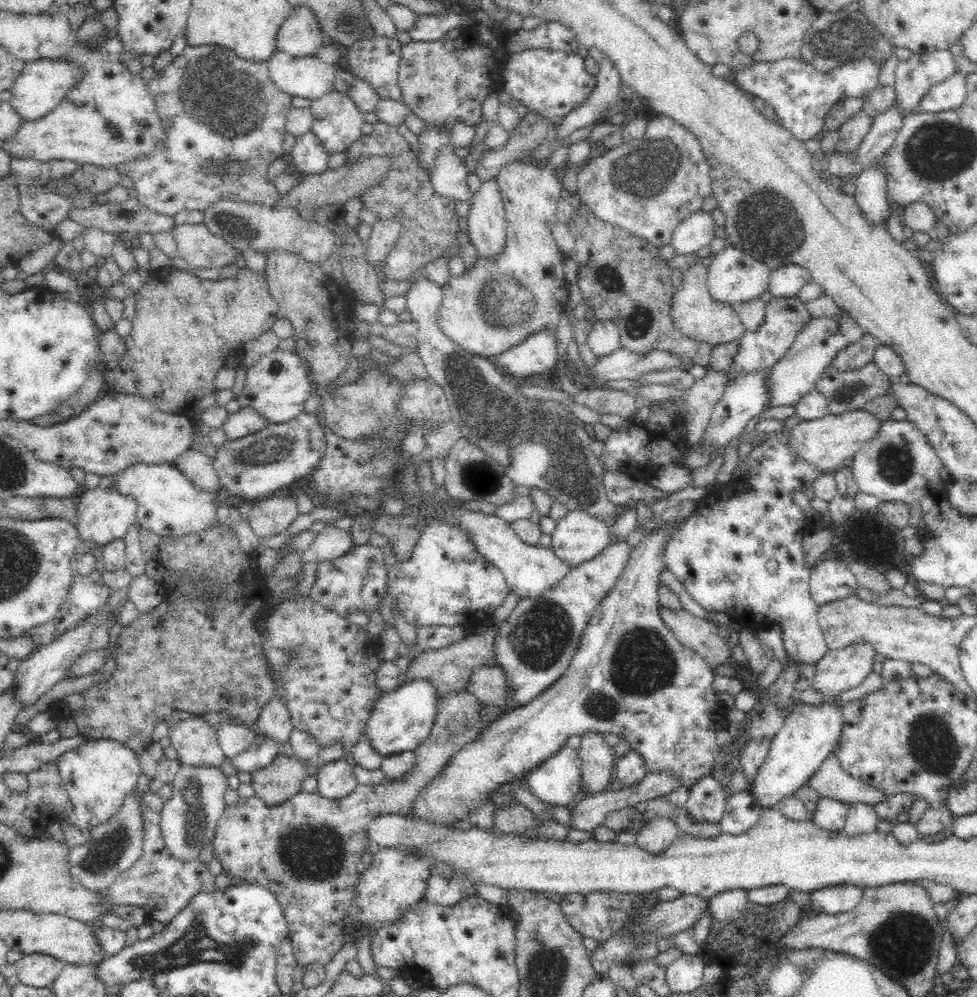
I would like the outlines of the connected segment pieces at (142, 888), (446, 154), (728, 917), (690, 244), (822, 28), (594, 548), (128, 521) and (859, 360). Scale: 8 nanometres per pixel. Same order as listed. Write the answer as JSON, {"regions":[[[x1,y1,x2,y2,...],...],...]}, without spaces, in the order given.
{"regions":[[[151,790,148,791,146,796,148,796,148,806,150,808,144,806,144,798,140,798,142,802,139,802,143,824,142,854,132,867,118,875,114,884,101,890,99,896,101,896,101,900,103,900,101,904,105,908,134,905,142,908,149,920,168,923,190,904,190,900,194,896,200,894,200,892,212,892,215,888,215,878,210,875,208,866,203,866,199,860,182,863,174,857,168,857,159,827,161,812,154,810,158,806,152,806,152,796,154,794]],[[450,144,438,152,437,166,430,176,432,185,444,198,471,203,474,193,468,188,468,170,456,159,453,151,454,146]],[[744,888,726,890,710,898,709,910,713,920,721,922,723,926,738,920,748,904,746,891,747,889]],[[702,209,697,210,687,216,675,229,673,240,670,245,676,249,677,254,696,253,700,248,708,245,715,238,717,226,714,225,714,218,711,212,706,212]],[[860,8,854,12,824,11,804,36,804,44,800,48,801,59,816,65,820,71,829,71,860,58,871,58,876,64,882,65,894,54,895,46,884,37,884,33,877,32,874,28,876,25,868,24,866,15,860,14]],[[574,509,556,522,551,547,559,559,572,567,596,558,610,539,606,522,584,509]],[[113,488,81,489,75,498,78,507,78,514,76,514,78,520,76,520,75,526,80,533,80,540,92,539,98,543,106,544,112,540,123,539,126,532,132,528,132,524,137,522,138,504,136,504,136,499]],[[865,334,860,342,838,351,829,366,842,372,860,368,873,360,873,354,878,345,876,338]]]}

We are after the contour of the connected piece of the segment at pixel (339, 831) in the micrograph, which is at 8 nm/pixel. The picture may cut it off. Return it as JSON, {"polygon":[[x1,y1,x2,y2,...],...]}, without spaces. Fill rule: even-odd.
{"polygon":[[464,687,458,692,445,694,443,697,440,697,438,699,437,720,432,728,430,736,428,736,422,744,419,744,416,748,411,750,415,756,413,767,411,768,411,771,406,773,401,779,386,779,380,782,380,784,357,784,354,790,351,790,346,796,339,799,324,798,318,791,315,793,300,791,298,794,291,796,286,800,286,802,282,802,282,804,278,804,278,806,272,806,272,808,266,806,256,796,249,798,240,797,236,804,226,805,224,807,224,812,222,813,220,820,218,820,216,828,218,829,218,832,216,832,216,836,211,842,214,859,222,865,221,872,230,877,230,884,232,886,238,886,238,884,259,884,259,886,265,888,274,895,274,898,278,901,279,907,282,909,284,918,286,919,289,932,288,937,292,942,293,955,298,966,302,966,304,969,308,968,310,964,316,963,325,966,330,962,330,960,332,960,332,958,334,958,334,956,336,956,337,952,340,952,340,949,345,942,341,935,341,922,345,917,347,908,349,907,351,896,354,894,354,885,356,884,361,871,362,856,364,856,364,854,369,850,368,826,370,822,372,822,374,818,378,818,378,816,382,815,410,815,412,808,414,808,414,802,416,802,416,798,418,798,418,794,420,794,420,792,422,792,422,790,424,790,424,788,426,788,434,778,438,778,438,776,442,774,442,770,448,766,448,762,454,758,454,754,460,752,464,746,476,742,478,736,489,728,489,722,485,720,486,714,487,711,482,705,482,701,480,701,474,693,470,693,468,687]]}

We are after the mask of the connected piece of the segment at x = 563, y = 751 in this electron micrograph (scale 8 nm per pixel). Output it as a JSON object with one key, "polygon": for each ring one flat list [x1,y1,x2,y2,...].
{"polygon":[[562,745,553,755,541,760,533,769,523,774,523,781,528,790,542,802,564,807,579,793,581,762,579,751]]}

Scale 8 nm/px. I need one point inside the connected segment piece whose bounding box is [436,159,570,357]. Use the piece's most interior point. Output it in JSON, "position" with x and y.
{"position":[491,307]}

